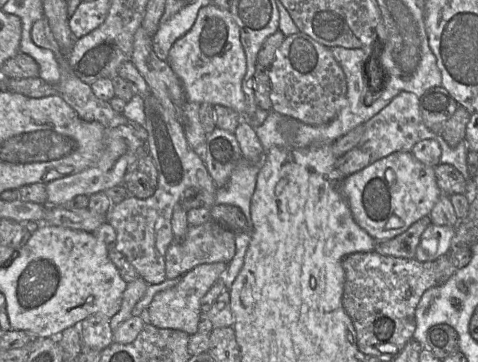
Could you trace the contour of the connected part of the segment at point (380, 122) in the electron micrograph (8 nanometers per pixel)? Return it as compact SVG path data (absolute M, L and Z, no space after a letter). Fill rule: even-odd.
M402 91L378 114L364 123L365 131L358 147L370 155L371 163L394 152L412 151L413 146L424 139L436 138L436 134L424 124L419 107L419 97Z

